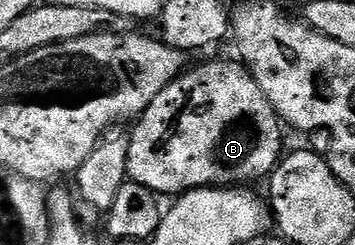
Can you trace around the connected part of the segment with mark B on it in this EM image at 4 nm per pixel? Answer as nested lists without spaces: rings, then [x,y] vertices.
[[[236,60],[185,69],[154,96],[133,126],[136,127],[130,130],[128,139],[128,178],[150,188],[157,196],[179,196],[203,186],[252,184],[255,178],[267,179],[282,157],[281,120],[270,100],[266,100],[266,92],[258,88],[254,76]]]

